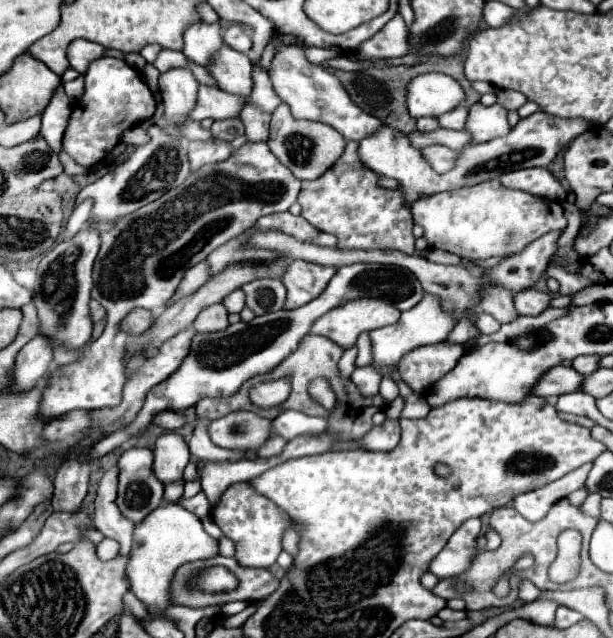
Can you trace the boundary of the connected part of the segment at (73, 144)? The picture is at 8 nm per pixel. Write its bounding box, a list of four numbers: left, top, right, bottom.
[63,57,155,167]

